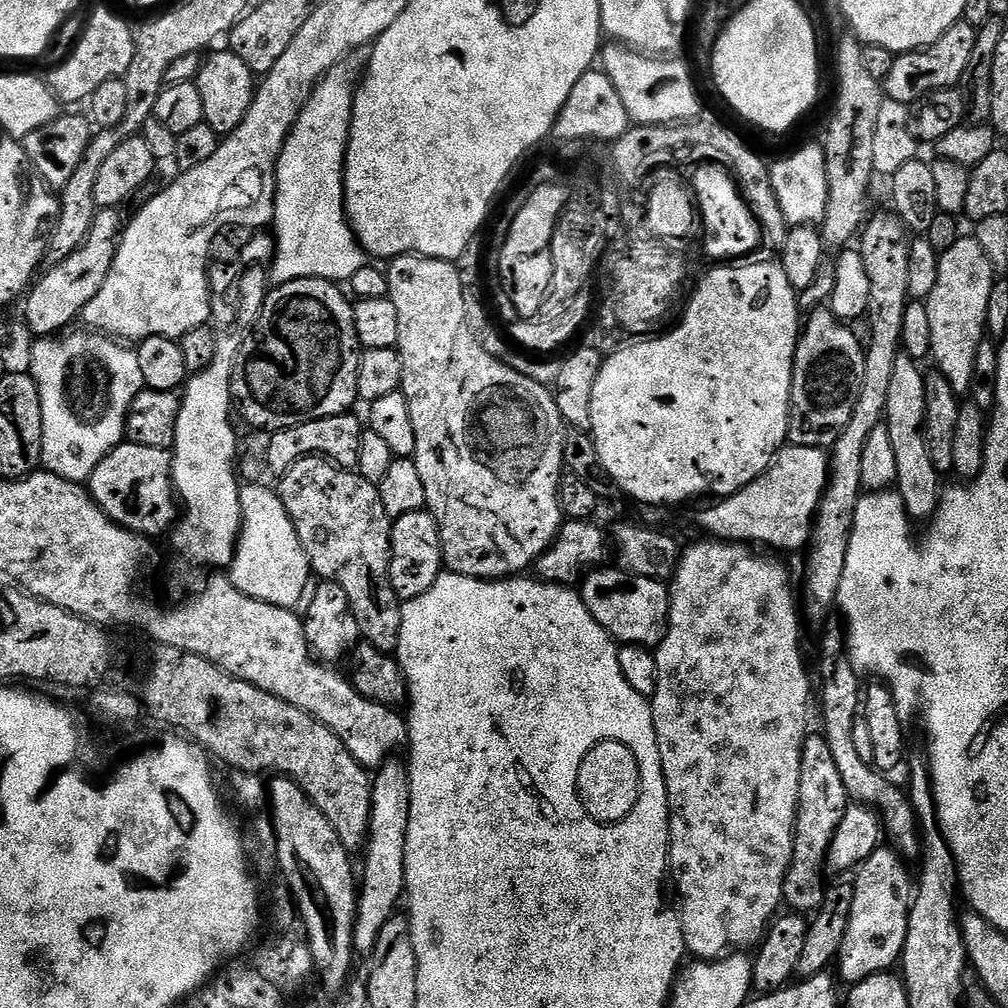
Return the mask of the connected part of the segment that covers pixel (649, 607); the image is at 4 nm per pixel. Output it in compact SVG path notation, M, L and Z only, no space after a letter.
M601 566L583 577L584 604L594 618L620 644L655 649L668 627L668 588L661 581L631 576L619 567Z

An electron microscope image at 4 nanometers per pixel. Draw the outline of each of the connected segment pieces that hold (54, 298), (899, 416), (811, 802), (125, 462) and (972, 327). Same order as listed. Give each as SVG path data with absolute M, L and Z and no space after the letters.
M97 208L86 242L82 242L82 246L78 246L70 258L62 258L62 262L51 265L47 269L49 272L45 271L28 289L22 305L24 324L33 332L33 337L55 337L71 329L76 324L75 320L81 319L90 298L102 290L102 282L106 282L106 274L110 274L116 246L126 223L125 217L120 217L120 214L120 208Z
M900 355L894 362L894 375L890 382L890 391L886 398L886 410L884 419L888 425L890 443L894 446L894 459L898 461L898 474L896 475L895 487L898 489L904 508L913 521L927 521L935 516L936 506L942 495L941 473L936 472L930 453L924 441L924 419L926 418L926 382L925 373L920 372L921 365L908 356Z
M809 734L804 737L802 746L802 774L798 786L798 810L796 811L796 829L792 861L784 879L783 903L788 904L793 913L814 914L822 906L826 887L823 872L826 872L830 842L838 830L838 822L846 814L850 797L838 774L838 766L830 751L830 742L823 734Z
M120 443L98 462L86 487L92 494L92 500L114 523L121 524L131 532L138 532L141 536L156 538L159 532L167 533L178 519L178 497L172 487L172 454L167 448Z
M974 238L956 240L954 246L950 246L950 250L940 253L938 282L934 282L934 290L926 301L930 314L930 342L934 346L935 369L945 376L957 394L971 393L976 380L978 346L986 338L986 306L990 303L990 290L997 279L990 258L986 258L982 246L978 246Z

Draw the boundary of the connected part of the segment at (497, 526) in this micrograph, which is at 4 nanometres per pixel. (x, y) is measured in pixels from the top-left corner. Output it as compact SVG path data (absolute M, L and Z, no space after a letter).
M409 254L397 256L387 265L388 299L394 302L394 310L398 310L398 351L402 362L402 382L400 391L408 399L410 419L414 421L414 438L416 439L415 462L418 474L422 478L422 486L426 486L427 511L438 522L440 527L440 545L447 571L457 572L463 576L474 576L477 580L499 580L512 578L533 567L540 555L556 540L560 533L560 525L566 517L560 508L560 482L566 469L564 467L564 434L566 425L558 414L556 397L553 389L542 382L534 382L534 378L526 378L526 374L518 374L510 365L503 364L498 358L491 356L480 342L480 337L472 330L466 314L466 298L462 298L462 278L455 263L451 260L439 260L429 256Z

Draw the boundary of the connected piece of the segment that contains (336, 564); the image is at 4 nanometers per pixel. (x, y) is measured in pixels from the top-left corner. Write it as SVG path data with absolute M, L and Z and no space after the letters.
M304 456L279 480L280 501L282 506L286 506L286 514L290 514L290 522L294 522L294 530L298 530L298 542L302 542L302 550L306 550L313 573L317 577L320 575L321 581L339 586L346 593L346 598L350 598L350 610L354 610L363 643L374 645L379 652L395 653L402 626L402 601L390 582L392 521L382 507L379 487L366 482L359 471L341 468L322 456Z

